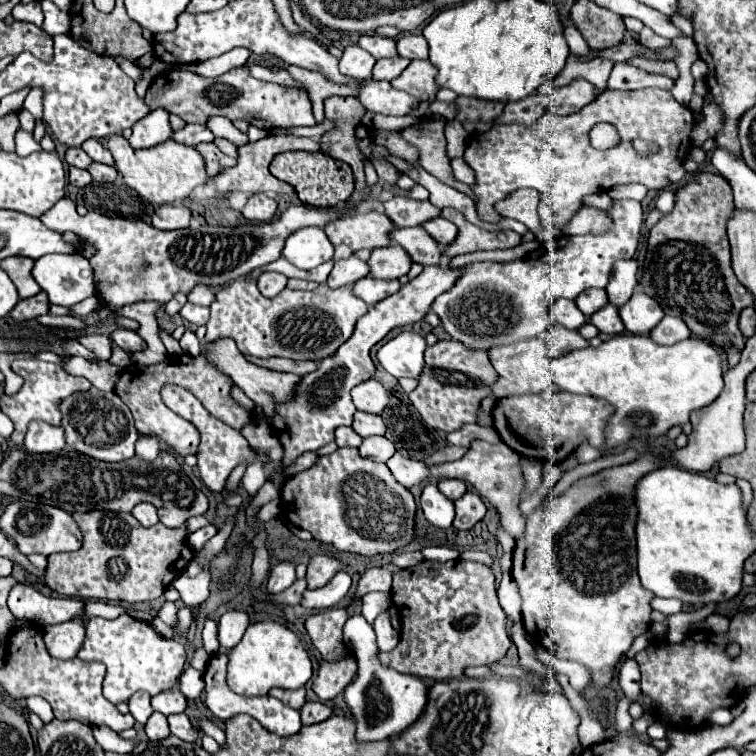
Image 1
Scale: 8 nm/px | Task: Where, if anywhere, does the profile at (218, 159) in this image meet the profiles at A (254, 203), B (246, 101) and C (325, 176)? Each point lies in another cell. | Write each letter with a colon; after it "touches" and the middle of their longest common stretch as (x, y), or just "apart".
A: apart
B: apart
C: apart

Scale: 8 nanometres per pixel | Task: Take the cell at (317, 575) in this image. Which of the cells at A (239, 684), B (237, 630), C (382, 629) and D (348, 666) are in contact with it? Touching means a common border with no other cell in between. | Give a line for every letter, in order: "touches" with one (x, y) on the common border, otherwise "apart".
A: apart
B: apart
C: apart
D: apart

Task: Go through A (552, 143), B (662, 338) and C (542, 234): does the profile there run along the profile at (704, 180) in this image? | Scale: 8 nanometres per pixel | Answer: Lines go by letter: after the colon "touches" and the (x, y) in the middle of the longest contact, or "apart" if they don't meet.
A: touches (680, 183)
B: touches (682, 321)
C: apart

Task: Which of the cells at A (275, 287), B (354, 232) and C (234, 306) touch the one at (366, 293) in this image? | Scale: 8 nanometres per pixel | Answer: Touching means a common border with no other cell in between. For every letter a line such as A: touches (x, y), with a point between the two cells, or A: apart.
A: apart
B: apart
C: touches (359, 297)

